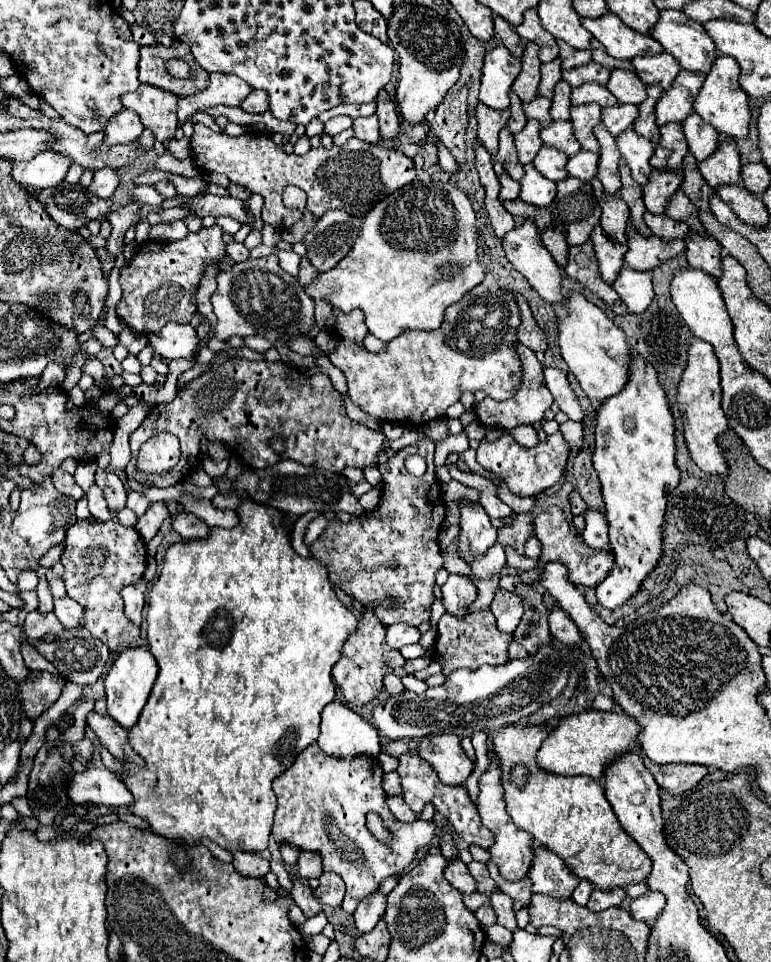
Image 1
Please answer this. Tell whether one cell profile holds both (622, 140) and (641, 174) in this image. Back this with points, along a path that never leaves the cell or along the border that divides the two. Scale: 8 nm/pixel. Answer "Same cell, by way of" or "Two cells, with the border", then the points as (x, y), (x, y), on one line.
Same cell, by way of (639, 176)

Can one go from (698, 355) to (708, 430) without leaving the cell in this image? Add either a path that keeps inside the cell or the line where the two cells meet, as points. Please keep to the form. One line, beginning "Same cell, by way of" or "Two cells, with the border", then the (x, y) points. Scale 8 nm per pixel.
Same cell, by way of (706, 394)

